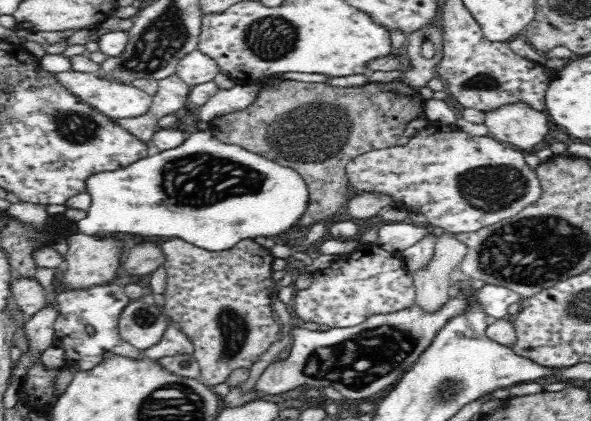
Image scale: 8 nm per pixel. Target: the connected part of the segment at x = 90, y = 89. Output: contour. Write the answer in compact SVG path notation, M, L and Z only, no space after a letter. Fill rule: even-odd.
M71 69L56 73L56 78L77 98L84 100L87 104L92 105L92 108L96 108L102 114L106 114L106 116L113 119L128 119L144 115L152 105L153 97L142 91L142 89L132 86L132 84L108 80L98 76L98 74Z

